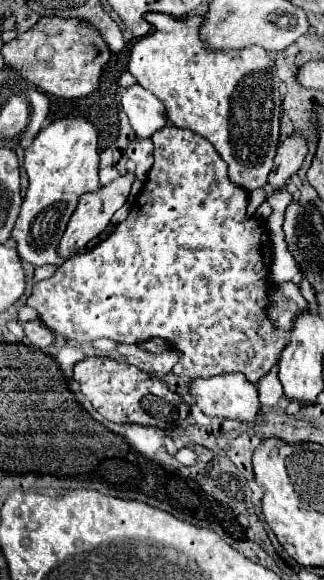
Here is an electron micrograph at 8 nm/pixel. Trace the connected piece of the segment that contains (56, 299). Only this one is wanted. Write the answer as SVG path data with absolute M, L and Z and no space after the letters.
M162 128L152 136L152 142L154 142L154 166L148 174L148 180L146 180L140 196L134 202L128 218L124 222L120 222L116 226L116 230L106 240L102 240L98 246L66 260L52 278L36 282L32 288L32 294L28 296L28 306L32 306L40 314L40 320L54 334L62 336L64 340L84 344L84 342L92 342L96 338L108 338L108 340L114 340L120 344L140 344L146 338L164 338L170 344L170 348L174 348L174 352L178 352L178 356L180 356L180 360L172 368L172 372L176 376L182 376L186 380L196 380L196 378L208 378L208 376L226 374L226 372L240 372L252 384L256 384L264 374L268 374L278 364L278 358L282 354L284 346L288 344L288 338L274 336L276 324L272 324L272 320L268 320L268 290L270 290L268 272L272 266L272 244L270 244L268 228L260 218L248 216L248 212L246 212L248 192L244 192L242 188L236 188L236 184L232 184L228 180L226 164L224 164L224 160L220 160L218 152L212 148L212 144L208 144L208 140L204 140L202 136L198 136L196 132L186 130L186 128Z

